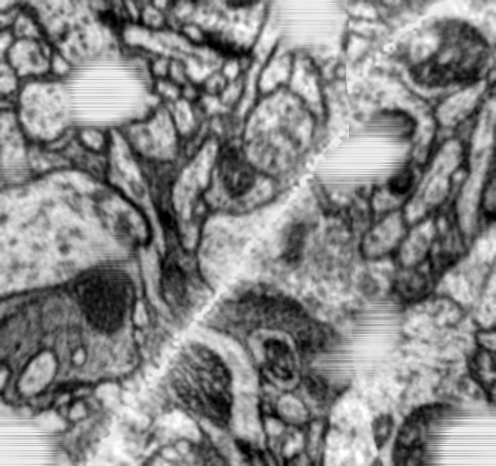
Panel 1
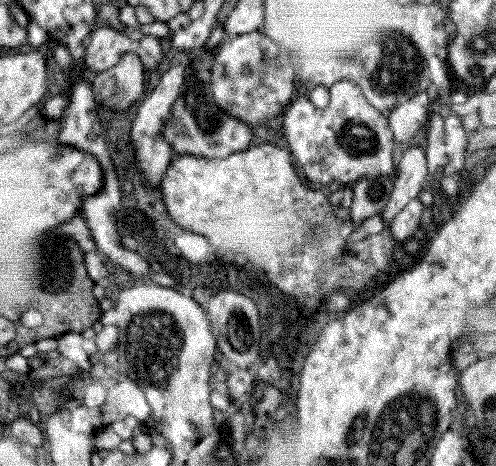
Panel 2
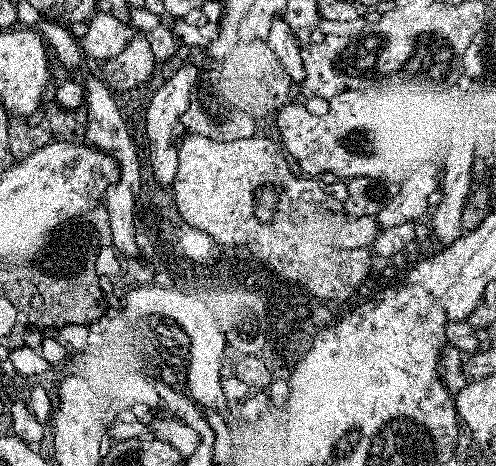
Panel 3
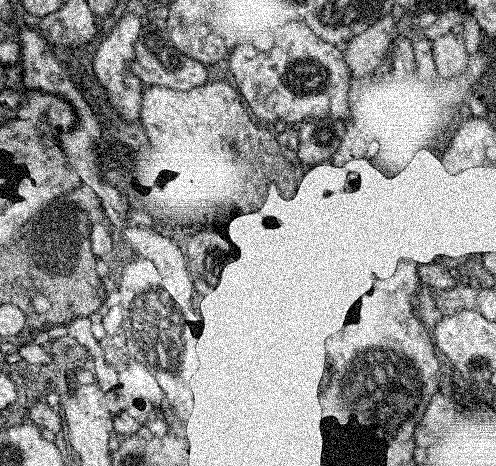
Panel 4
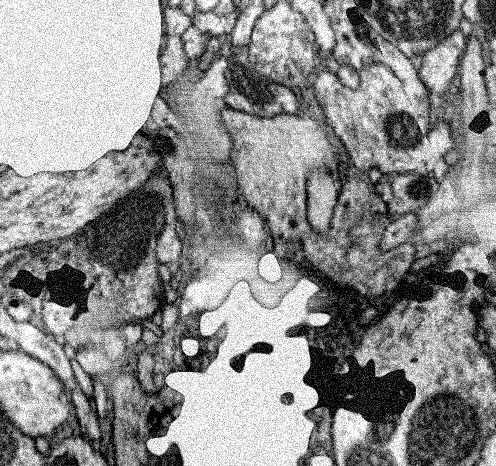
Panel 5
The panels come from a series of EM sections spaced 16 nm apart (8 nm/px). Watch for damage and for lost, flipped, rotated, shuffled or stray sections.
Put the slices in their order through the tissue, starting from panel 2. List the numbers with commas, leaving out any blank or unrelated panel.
2, 4, 1, 3, 5

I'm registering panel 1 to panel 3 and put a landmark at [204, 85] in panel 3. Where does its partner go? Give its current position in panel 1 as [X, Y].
[226, 159]

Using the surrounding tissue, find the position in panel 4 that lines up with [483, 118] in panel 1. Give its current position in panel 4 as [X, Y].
[398, 59]

